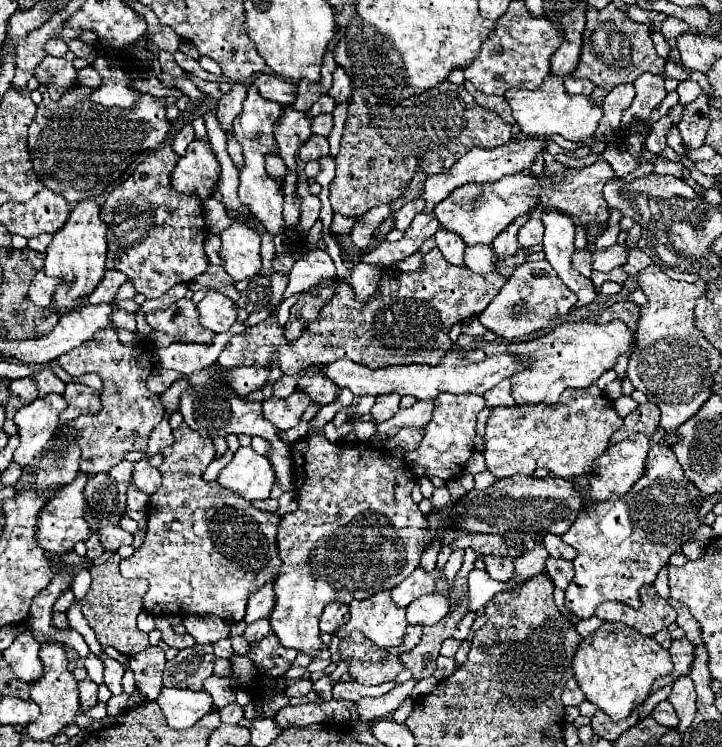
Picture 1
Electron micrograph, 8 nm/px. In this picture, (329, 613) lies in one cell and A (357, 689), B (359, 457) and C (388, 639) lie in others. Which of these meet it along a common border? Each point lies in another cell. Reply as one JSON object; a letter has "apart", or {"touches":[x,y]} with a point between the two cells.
{"A":"apart","B":{"touches":[325,607]},"C":{"touches":[345,621]}}

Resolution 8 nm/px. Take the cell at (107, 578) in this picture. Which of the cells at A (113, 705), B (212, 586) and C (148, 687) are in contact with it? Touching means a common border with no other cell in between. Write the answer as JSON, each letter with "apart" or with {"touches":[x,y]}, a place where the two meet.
{"A":"apart","B":{"touches":[134,578]},"C":{"touches":[139,651]}}

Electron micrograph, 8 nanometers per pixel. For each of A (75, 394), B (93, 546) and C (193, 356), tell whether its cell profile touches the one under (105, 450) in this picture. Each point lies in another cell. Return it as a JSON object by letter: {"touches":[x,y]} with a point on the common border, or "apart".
{"A":{"touches":[87,413]},"B":"apart","C":{"touches":[154,358]}}

